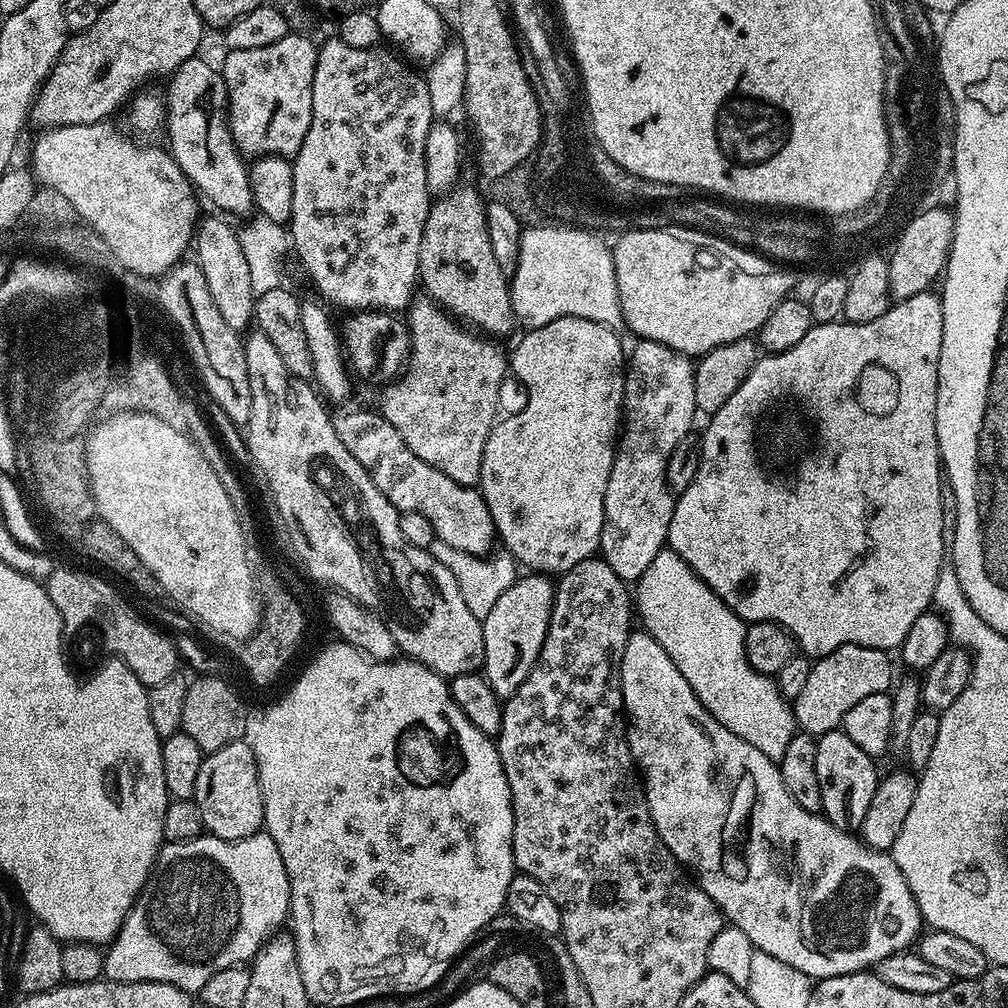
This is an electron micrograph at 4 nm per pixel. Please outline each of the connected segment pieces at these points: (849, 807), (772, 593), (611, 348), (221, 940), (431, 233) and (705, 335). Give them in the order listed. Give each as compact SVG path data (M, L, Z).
M842 730L827 732L817 739L818 746L818 786L822 786L822 806L820 812L833 826L845 830L859 829L866 810L870 810L870 798L878 783L877 761L862 750L862 746L849 738Z
M929 290L922 294L914 294L914 298L906 298L893 303L882 314L882 318L874 318L874 322L862 322L861 324L850 324L847 322L835 322L830 324L813 323L812 328L799 342L790 346L790 350L781 352L770 352L761 355L756 364L746 374L742 386L726 398L726 404L718 411L711 413L708 425L704 428L704 437L698 440L698 451L700 453L700 465L696 468L694 482L686 486L686 490L675 497L673 506L673 517L670 519L670 526L667 538L667 547L672 549L738 614L745 622L774 622L780 624L796 640L796 647L803 655L809 658L819 658L838 650L838 646L847 644L857 644L858 646L870 646L871 648L883 648L885 650L899 649L901 642L910 634L910 626L918 622L918 618L923 612L929 611L933 607L932 595L934 586L938 582L939 568L946 557L946 543L942 540L942 503L940 486L942 483L942 465L940 463L940 447L936 437L936 395L938 394L938 362L940 361L940 351L942 350L942 310L940 309L940 296L935 291Z
M560 316L557 320L546 322L546 326L538 326L523 333L525 336L510 352L510 372L517 376L528 387L528 401L521 412L513 416L497 419L492 426L492 433L486 438L486 450L482 454L482 470L480 471L479 490L484 495L486 506L490 510L490 518L496 527L499 543L505 544L507 555L517 565L526 567L536 574L563 574L569 572L578 562L591 560L597 555L600 546L600 535L603 530L604 508L606 498L606 482L610 482L610 466L616 457L618 437L622 431L622 413L624 411L624 370L626 367L626 348L620 345L617 329L607 328L604 324L590 322L590 318L574 318Z
M261 830L250 838L241 840L223 840L217 836L201 834L186 842L174 842L173 844L165 842L161 844L160 852L156 856L152 875L145 882L144 889L136 895L136 901L132 903L132 908L126 914L118 934L107 945L104 953L104 976L118 982L170 982L182 990L199 994L202 986L206 986L206 982L210 982L210 978L214 978L214 974L227 968L247 965L252 961L260 953L265 942L273 935L274 930L285 927L290 916L289 906L290 882L286 874L286 866L282 866L282 854L278 854L278 846L274 842L274 838L270 838L268 832Z
M457 186L439 197L429 207L426 226L422 230L422 246L418 250L420 263L419 283L429 300L439 304L449 316L492 338L501 338L514 324L514 301L509 277L504 276L494 258L487 229L486 200L472 188Z
M663 228L621 231L611 245L620 309L627 331L632 331L633 337L662 342L662 346L670 346L670 350L678 350L689 358L699 358L718 346L726 346L726 342L759 333L774 306L789 299L791 271L786 270L780 276L744 276L740 268L730 268L724 260L708 256L709 251L703 251L704 256L692 256L692 248L684 248L684 244L663 232Z

